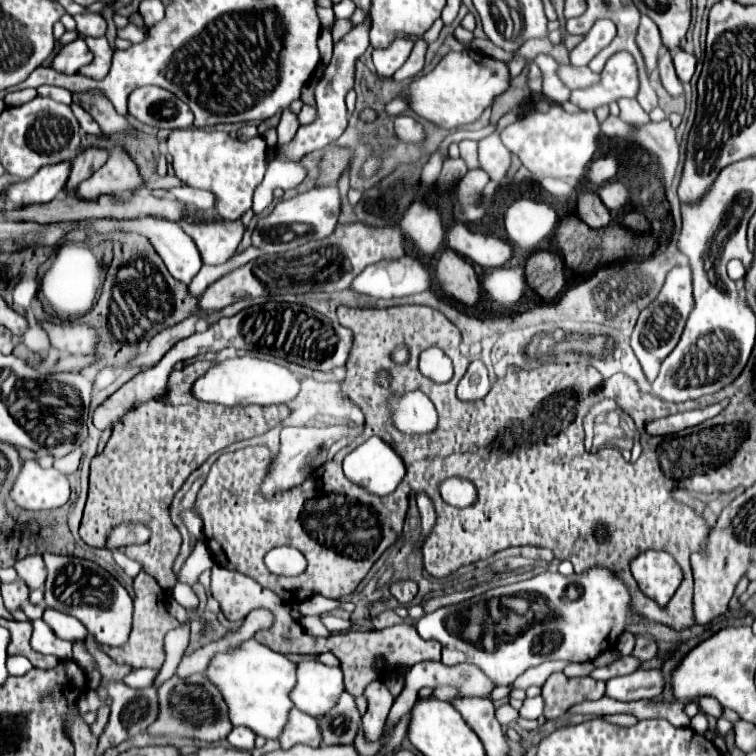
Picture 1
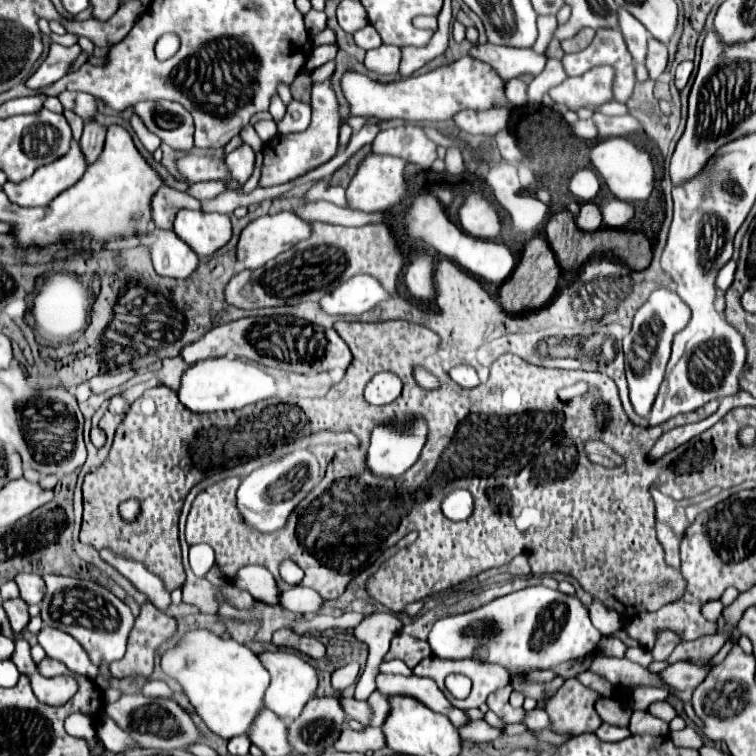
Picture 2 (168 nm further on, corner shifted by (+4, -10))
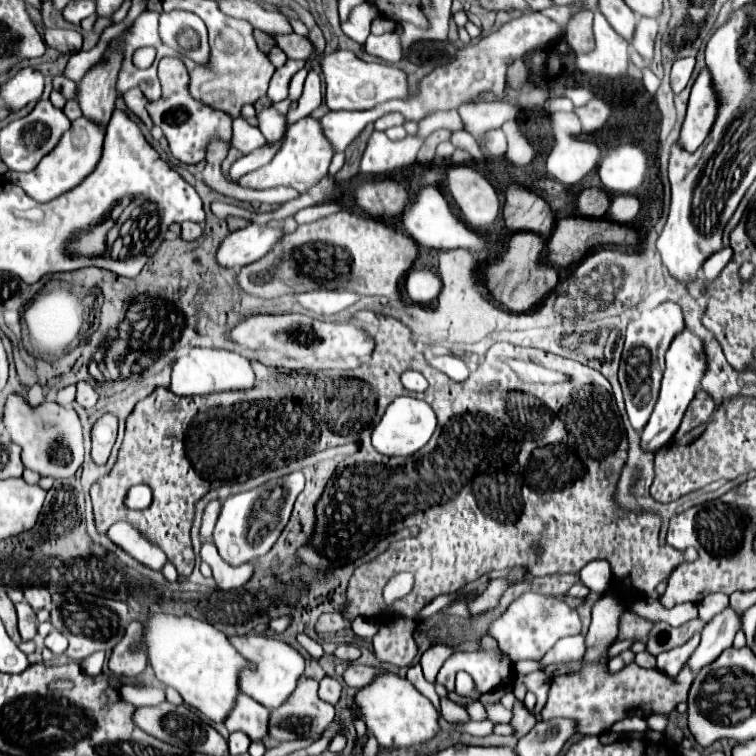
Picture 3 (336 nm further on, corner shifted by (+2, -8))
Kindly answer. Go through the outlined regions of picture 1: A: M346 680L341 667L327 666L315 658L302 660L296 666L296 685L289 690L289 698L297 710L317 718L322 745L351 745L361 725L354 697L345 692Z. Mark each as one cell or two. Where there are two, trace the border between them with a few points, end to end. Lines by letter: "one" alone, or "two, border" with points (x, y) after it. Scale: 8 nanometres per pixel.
A: two, border (344, 691), (336, 699), (332, 707), (317, 719)

